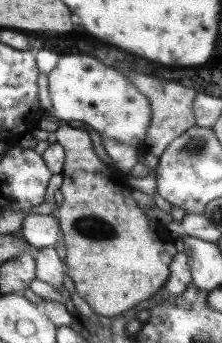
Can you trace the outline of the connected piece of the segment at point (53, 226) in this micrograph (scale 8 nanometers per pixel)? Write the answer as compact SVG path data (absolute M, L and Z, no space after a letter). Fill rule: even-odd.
M52 214L27 215L20 224L22 237L34 248L55 246L60 235L59 223Z

